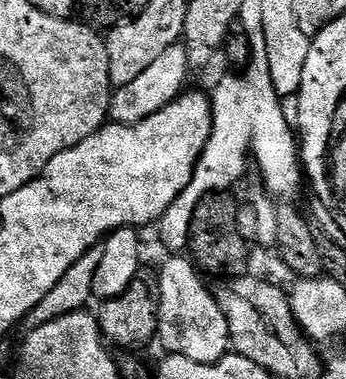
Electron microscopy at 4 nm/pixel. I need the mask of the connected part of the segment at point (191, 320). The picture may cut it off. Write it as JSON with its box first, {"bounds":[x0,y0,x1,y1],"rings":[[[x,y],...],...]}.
{"bounds":[157,255,231,363],"rings":[[[171,255],[164,263],[163,270],[158,270],[159,278],[159,331],[157,334],[158,344],[167,348],[168,354],[185,359],[193,359],[193,363],[217,363],[226,357],[231,349],[231,332],[227,326],[225,315],[221,307],[215,302],[215,294],[202,281],[200,270],[186,256]]]}

